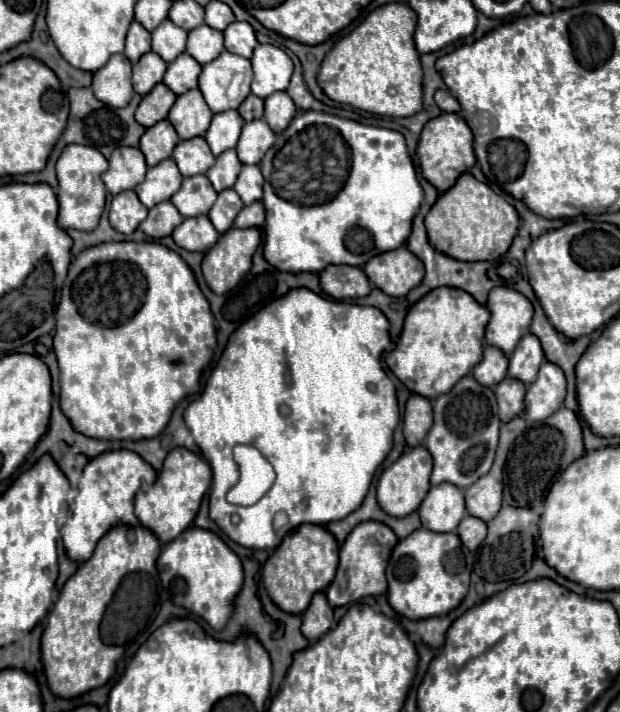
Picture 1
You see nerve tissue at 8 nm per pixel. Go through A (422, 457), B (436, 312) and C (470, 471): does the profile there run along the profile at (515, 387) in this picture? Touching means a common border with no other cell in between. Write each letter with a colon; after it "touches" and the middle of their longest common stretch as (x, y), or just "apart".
A: apart
B: apart
C: touches (497, 406)

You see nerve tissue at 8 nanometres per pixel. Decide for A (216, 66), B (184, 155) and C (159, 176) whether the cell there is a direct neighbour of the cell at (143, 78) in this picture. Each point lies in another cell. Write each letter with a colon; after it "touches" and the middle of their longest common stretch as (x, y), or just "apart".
A: apart
B: apart
C: apart

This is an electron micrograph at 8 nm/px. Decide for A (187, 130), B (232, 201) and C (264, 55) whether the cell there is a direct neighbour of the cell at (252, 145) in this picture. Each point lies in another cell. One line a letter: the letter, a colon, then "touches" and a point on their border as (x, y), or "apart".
A: apart
B: apart
C: apart

